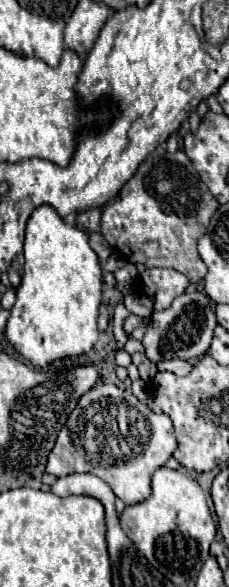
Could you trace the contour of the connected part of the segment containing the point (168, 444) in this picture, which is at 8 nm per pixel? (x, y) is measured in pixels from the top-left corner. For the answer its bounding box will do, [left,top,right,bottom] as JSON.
[44,384,176,506]

